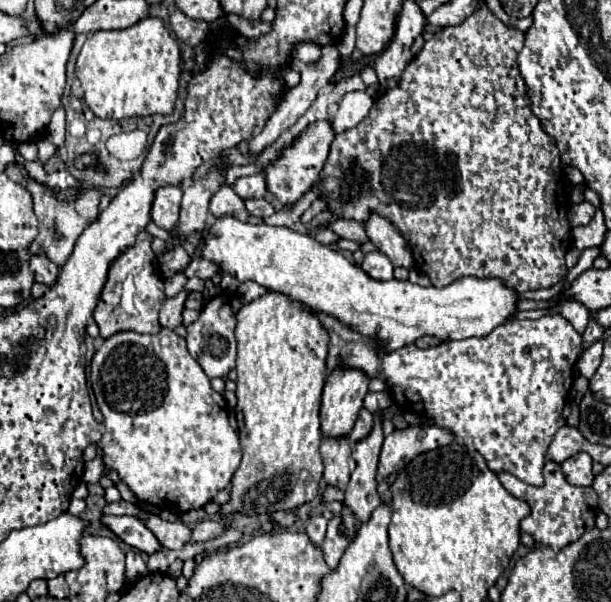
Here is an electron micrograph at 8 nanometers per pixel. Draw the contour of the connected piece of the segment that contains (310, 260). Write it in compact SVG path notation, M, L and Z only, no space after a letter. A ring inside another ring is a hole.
M230 215L216 219L208 227L202 257L216 261L222 271L228 271L240 281L256 281L314 311L334 315L362 335L378 339L378 351L400 349L424 335L434 335L440 341L486 337L494 327L508 323L518 313L518 293L500 279L478 279L470 275L446 287L420 287L398 279L376 281L342 253L318 243L310 235L266 223L252 225Z

